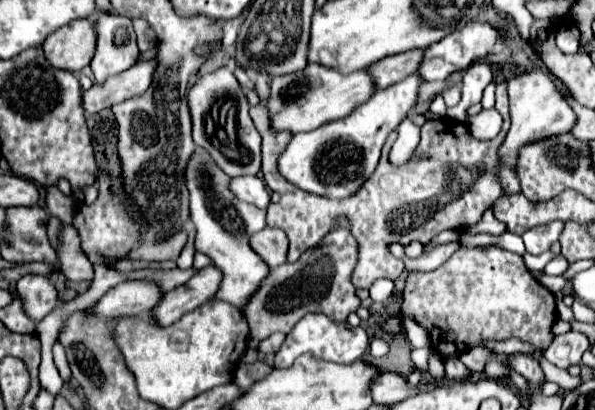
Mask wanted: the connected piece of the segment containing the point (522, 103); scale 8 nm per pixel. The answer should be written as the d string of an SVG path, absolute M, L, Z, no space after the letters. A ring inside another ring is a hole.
M539 65L509 79L507 89L509 89L509 103L511 103L511 129L499 151L499 155L501 155L501 185L505 187L507 193L517 193L519 183L517 183L517 175L513 175L513 163L517 159L517 151L519 151L521 143L529 143L531 139L543 139L549 135L561 135L561 133L571 131L577 123L577 115L571 109L565 95L555 87L555 81L551 79L551 75L545 69L541 69Z

